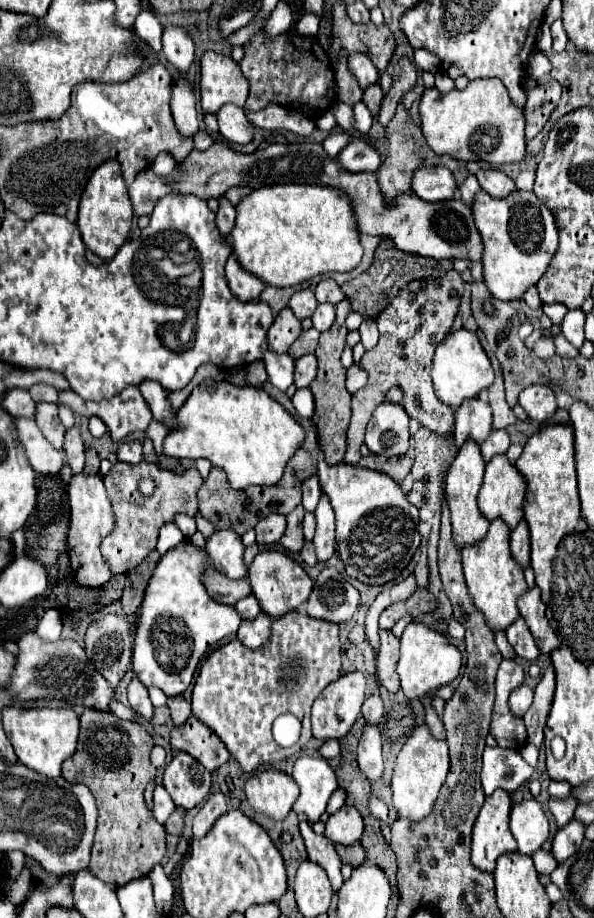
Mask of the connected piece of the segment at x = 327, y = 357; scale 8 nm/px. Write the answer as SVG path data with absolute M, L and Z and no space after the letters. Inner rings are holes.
M345 297L339 305L337 305L337 319L333 323L333 327L325 333L321 333L317 349L315 349L315 357L319 363L319 371L315 381L311 383L311 391L315 397L315 415L313 415L313 423L317 429L317 439L323 445L325 451L325 459L327 463L341 463L343 455L347 451L347 433L345 433L345 403L351 405L351 395L345 391L345 367L341 365L339 357L343 353L345 347L345 337L347 337L347 327L345 327L345 319L351 313L351 301Z

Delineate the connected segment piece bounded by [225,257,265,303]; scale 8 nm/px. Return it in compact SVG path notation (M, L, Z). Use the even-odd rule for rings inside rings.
M231 257L227 259L225 277L227 277L227 285L229 285L231 293L233 293L239 301L243 301L243 303L259 299L261 291L265 289L265 283L263 283L261 279L253 277L251 273L243 271L243 269L239 267L239 263L237 263L235 257L233 257L233 259L231 259Z

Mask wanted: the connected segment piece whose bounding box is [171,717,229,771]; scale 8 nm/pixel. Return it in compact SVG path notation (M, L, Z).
M189 717L185 725L171 731L171 751L187 751L209 771L219 769L229 759L229 751L221 739L195 717Z

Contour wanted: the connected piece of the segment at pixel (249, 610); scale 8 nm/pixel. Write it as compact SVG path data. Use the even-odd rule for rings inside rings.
M249 595L249 597L241 599L241 601L235 605L235 609L237 609L237 611L239 611L239 615L241 615L243 619L247 619L247 621L255 619L255 617L261 613L259 601L257 601L253 595Z

